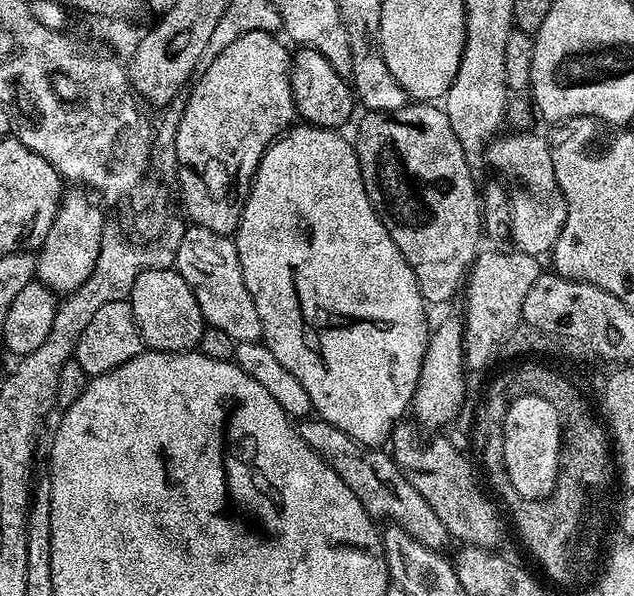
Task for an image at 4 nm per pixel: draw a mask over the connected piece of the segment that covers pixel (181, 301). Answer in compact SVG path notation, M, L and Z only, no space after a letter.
M151 267L136 281L128 300L143 344L152 351L192 351L197 348L204 320L196 297L177 269L152 269Z

